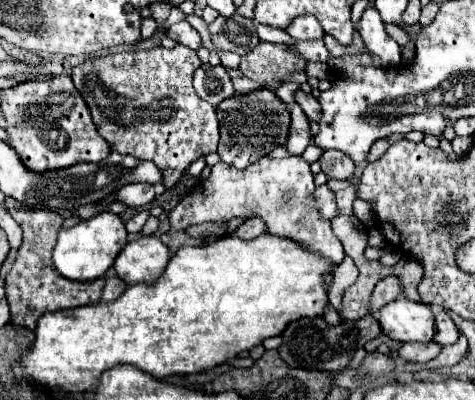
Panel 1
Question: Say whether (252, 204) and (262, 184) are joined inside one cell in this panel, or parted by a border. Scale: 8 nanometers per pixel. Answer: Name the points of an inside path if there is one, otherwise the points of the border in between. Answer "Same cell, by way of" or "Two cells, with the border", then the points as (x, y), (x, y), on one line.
Same cell, by way of (251, 193)

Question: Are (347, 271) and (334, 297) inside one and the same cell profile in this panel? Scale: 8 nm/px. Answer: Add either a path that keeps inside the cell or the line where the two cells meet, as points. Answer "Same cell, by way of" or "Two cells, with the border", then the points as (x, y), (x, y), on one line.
Same cell, by way of (340, 284)

